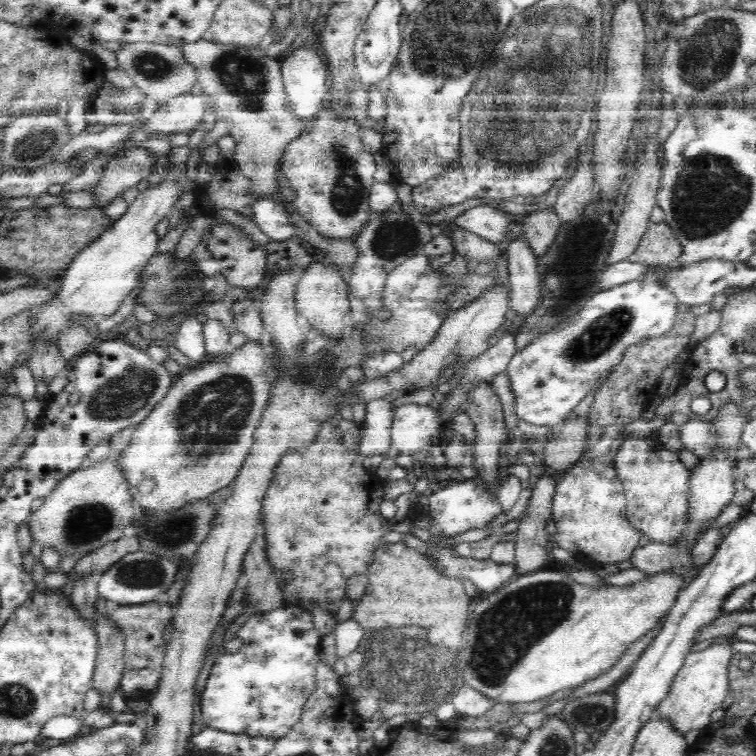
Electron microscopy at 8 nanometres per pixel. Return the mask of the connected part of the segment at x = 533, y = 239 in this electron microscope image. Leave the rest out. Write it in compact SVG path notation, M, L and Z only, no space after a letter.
M549 206L545 209L532 211L522 221L520 219L517 229L529 242L536 258L542 258L550 248L560 227L561 222L554 207Z

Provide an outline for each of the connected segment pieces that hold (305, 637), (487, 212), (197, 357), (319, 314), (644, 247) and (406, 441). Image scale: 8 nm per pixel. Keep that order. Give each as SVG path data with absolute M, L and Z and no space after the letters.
M275 608L270 612L254 613L250 615L246 622L236 631L236 638L242 640L242 648L234 654L226 652L224 648L220 648L214 656L212 656L213 667L210 669L204 692L201 695L201 712L204 722L208 727L212 727L227 733L236 733L246 735L247 737L266 737L266 738L282 738L290 732L290 729L300 720L303 706L306 699L314 692L316 686L316 669L318 666L318 650L321 647L321 636L318 630L314 628L312 623L312 615L310 612L302 608Z
M484 204L466 210L453 223L502 247L505 247L506 242L511 241L515 234L515 227L507 213Z
M186 317L179 323L178 331L175 333L175 347L183 352L192 366L206 362L209 355L205 349L205 340L203 335L203 325L196 317Z
M311 262L304 270L295 290L295 307L300 318L317 323L317 329L324 335L342 335L346 328L345 318L351 313L348 301L349 286L340 276L336 264L324 266L322 262Z
M666 221L650 223L628 260L643 265L674 264L682 254L681 244Z
M436 403L422 406L422 404L406 404L398 408L395 418L392 420L391 446L398 449L400 453L415 454L418 451L430 446L435 437L443 430L445 421L442 420Z

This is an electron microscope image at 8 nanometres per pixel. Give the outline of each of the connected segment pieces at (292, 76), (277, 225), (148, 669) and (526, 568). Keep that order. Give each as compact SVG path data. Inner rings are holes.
M302 46L282 62L283 88L296 117L312 118L322 110L326 98L328 67L316 48Z
M259 198L252 204L253 221L272 241L286 240L295 234L289 210L272 199Z
M168 601L120 605L117 610L108 614L112 625L124 633L124 670L119 687L124 693L125 700L150 699L148 695L153 692L153 688L158 688L163 671L163 658L168 646L162 634L173 616L174 606L170 605Z
M537 476L533 478L532 494L528 502L522 520L520 520L518 529L515 531L515 559L512 564L515 565L516 575L526 574L534 570L541 569L551 559L550 546L551 541L546 531L546 521L552 519L551 500L555 493L554 476Z

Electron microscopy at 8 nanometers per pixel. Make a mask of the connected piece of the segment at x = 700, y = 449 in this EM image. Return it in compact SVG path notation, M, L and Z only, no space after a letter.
M690 419L679 427L683 449L690 450L701 458L714 453L713 447L717 446L717 440L715 440L712 428L712 424L705 420Z

